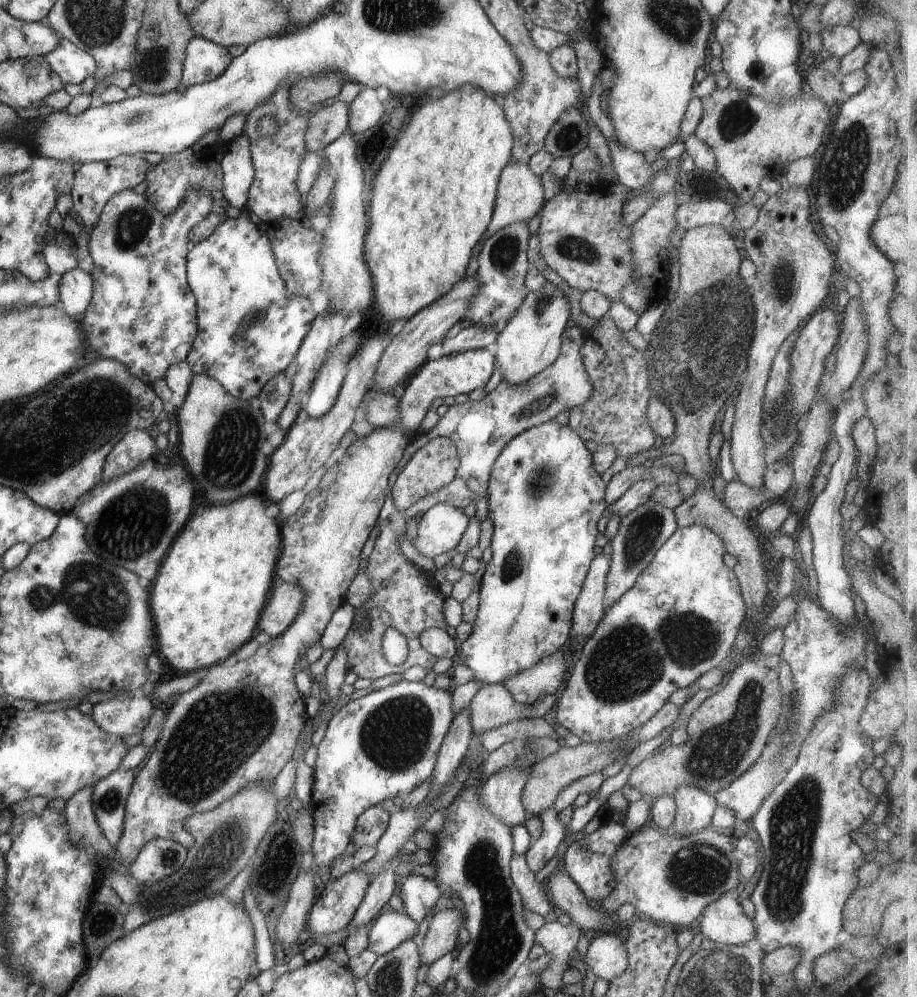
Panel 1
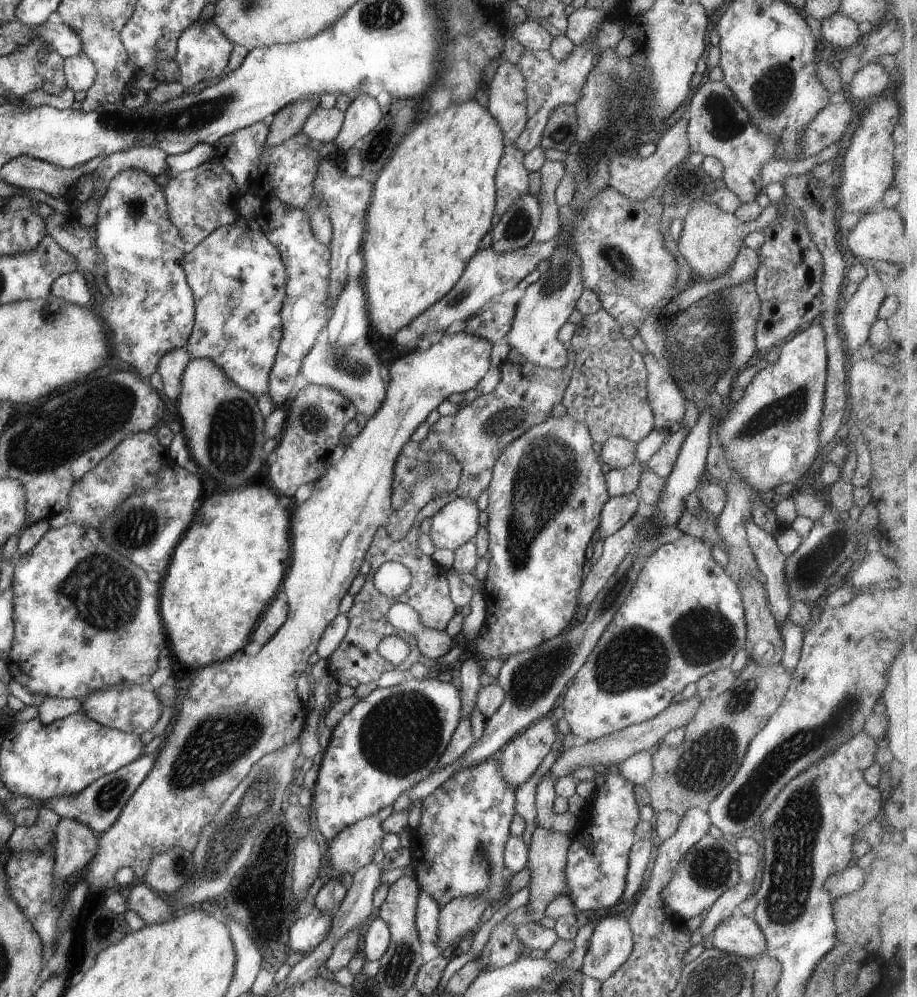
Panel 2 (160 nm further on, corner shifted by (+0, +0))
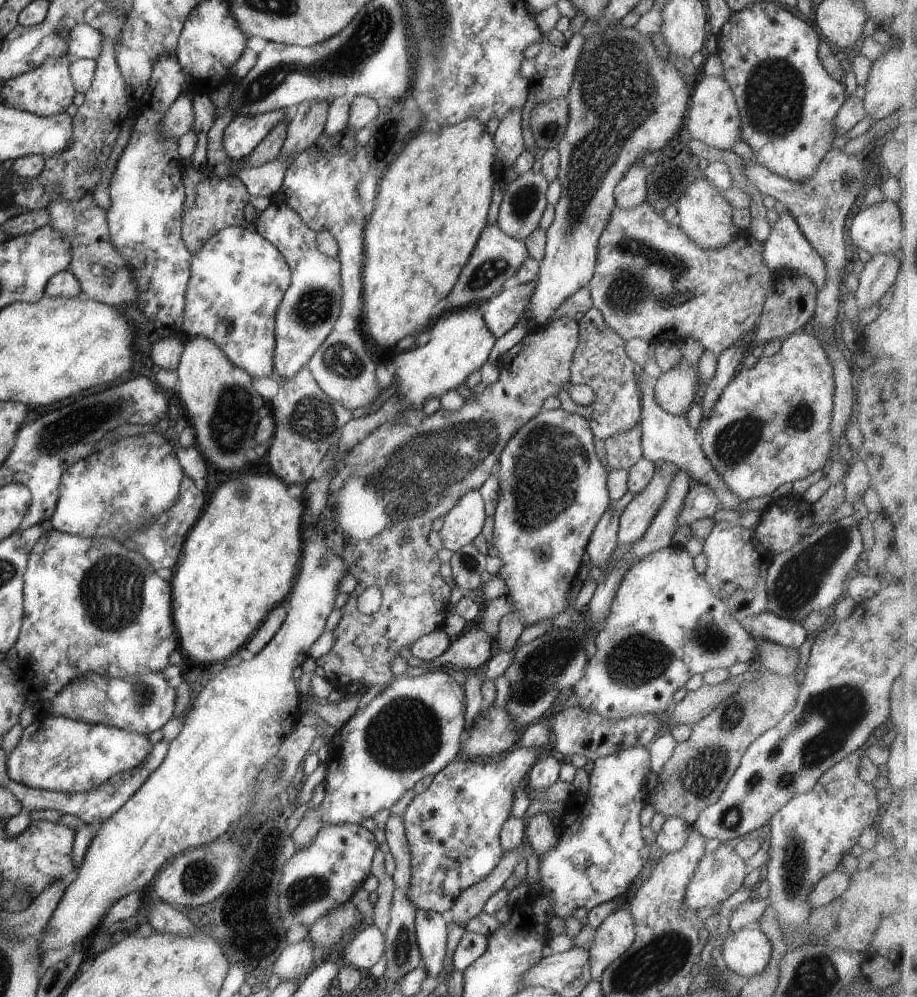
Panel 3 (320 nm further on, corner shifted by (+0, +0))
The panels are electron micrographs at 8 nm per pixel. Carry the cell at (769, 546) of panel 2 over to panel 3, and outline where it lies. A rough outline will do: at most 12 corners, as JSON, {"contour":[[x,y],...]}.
{"contour":[[641,374],[644,458],[676,464],[706,485],[720,507],[733,495],[706,458],[687,416],[668,414],[653,381]]}

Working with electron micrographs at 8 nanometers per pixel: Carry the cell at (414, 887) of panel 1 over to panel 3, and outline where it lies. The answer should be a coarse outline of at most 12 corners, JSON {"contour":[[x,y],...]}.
{"contour":[[418,909],[415,933],[430,978],[441,976],[448,915]]}

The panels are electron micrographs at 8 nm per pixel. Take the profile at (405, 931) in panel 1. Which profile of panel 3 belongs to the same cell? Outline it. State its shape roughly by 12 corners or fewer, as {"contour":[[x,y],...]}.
{"contour":[[365,925],[342,950],[342,961],[360,970],[385,954],[385,936]]}

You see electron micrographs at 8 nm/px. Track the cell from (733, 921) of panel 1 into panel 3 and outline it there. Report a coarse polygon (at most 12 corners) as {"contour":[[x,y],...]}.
{"contour":[[745,927],[728,933],[724,968],[746,980],[766,971],[773,944]]}

